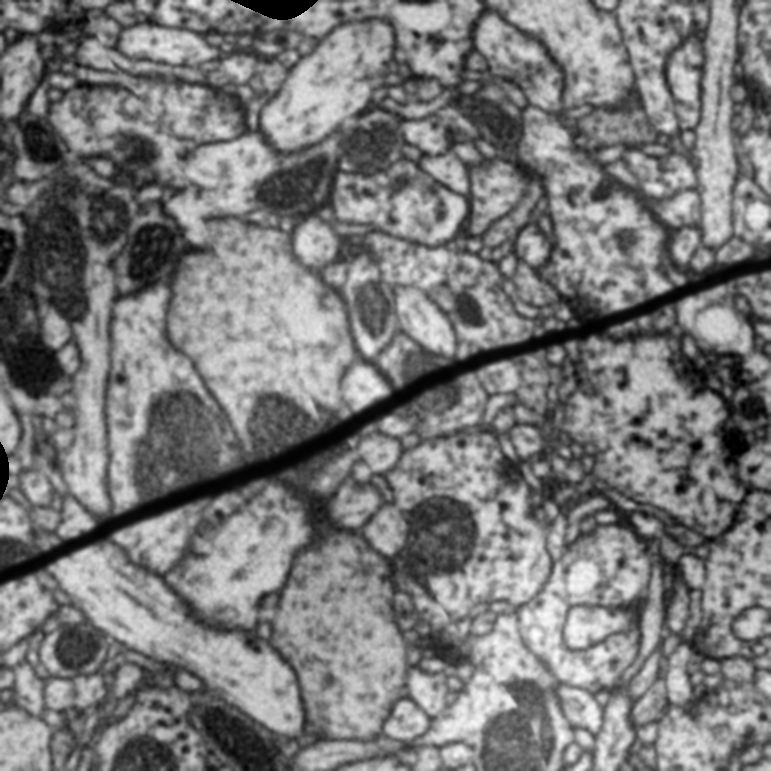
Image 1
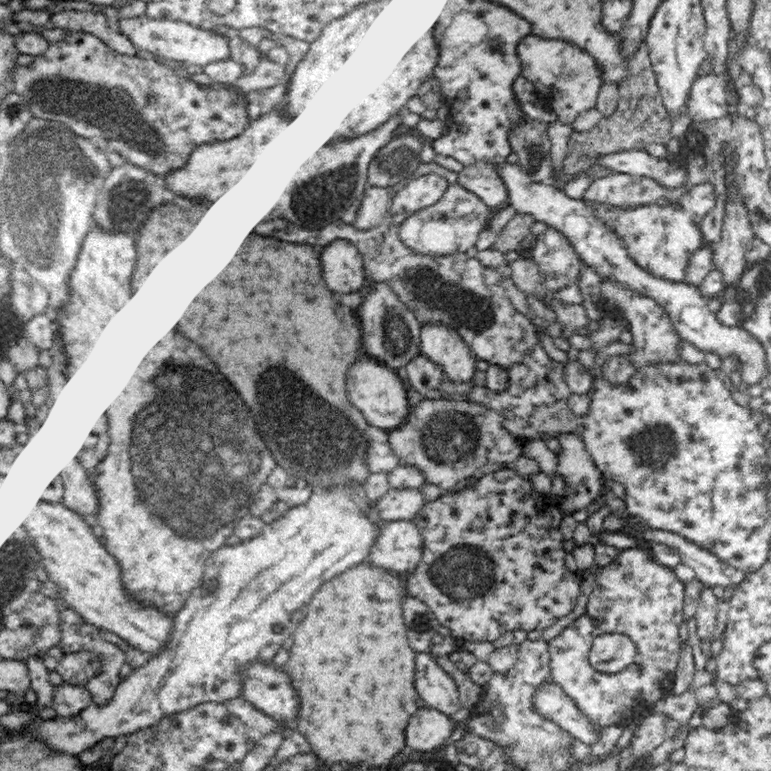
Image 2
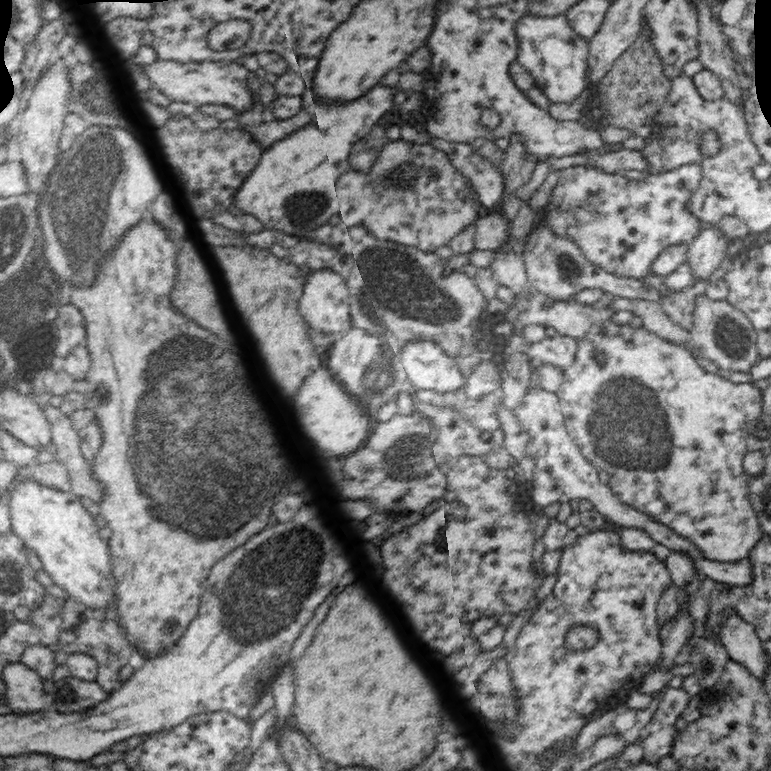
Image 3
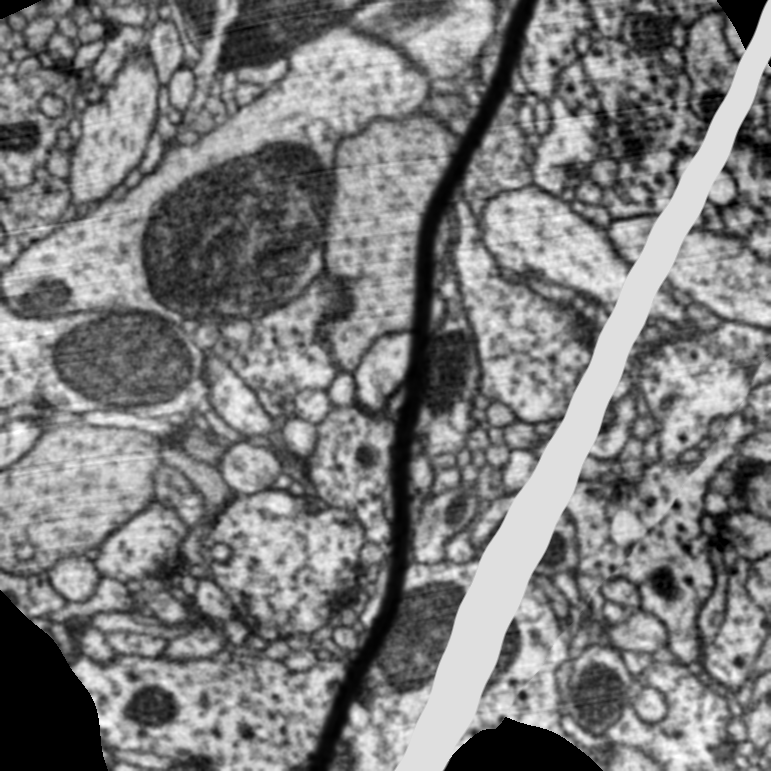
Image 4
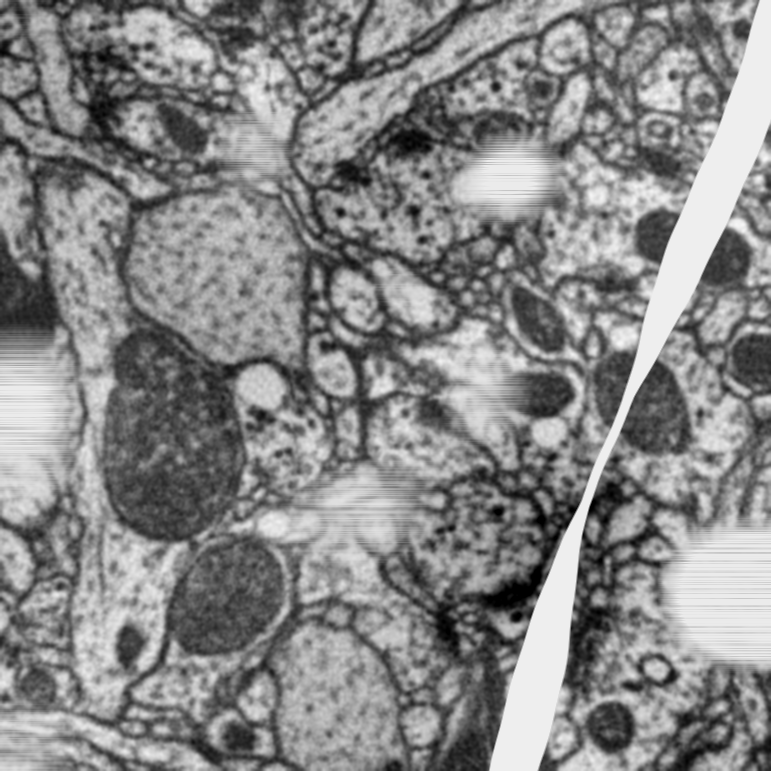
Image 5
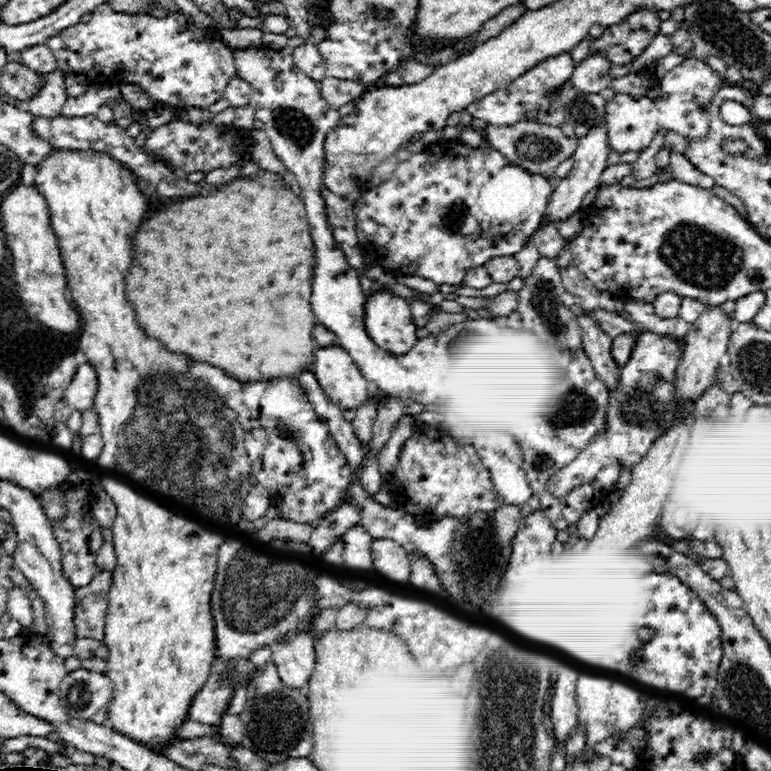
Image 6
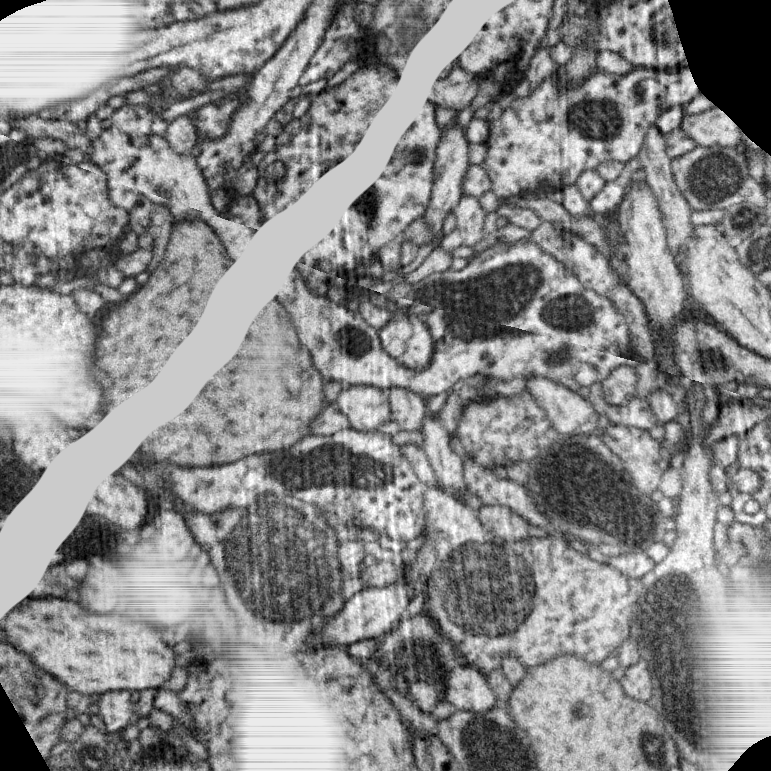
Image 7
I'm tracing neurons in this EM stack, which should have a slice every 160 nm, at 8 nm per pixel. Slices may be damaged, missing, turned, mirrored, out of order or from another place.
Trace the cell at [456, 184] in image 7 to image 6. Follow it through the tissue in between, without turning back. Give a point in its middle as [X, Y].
[590, 160]

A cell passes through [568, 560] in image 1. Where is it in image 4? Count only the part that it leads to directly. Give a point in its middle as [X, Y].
[247, 719]

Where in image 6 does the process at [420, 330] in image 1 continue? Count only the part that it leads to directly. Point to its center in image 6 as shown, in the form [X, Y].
[499, 452]

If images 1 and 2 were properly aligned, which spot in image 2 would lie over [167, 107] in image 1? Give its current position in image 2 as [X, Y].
[155, 102]

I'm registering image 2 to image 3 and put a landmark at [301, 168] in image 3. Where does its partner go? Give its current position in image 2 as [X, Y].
[325, 158]

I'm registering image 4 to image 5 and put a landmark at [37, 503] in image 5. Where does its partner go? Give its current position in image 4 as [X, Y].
[122, 147]

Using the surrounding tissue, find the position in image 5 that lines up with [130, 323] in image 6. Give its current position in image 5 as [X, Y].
[122, 307]

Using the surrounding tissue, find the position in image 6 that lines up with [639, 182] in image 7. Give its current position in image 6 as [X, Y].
[713, 339]

